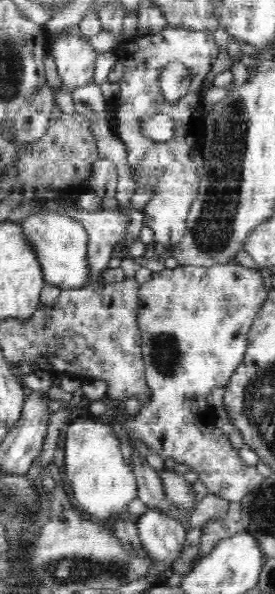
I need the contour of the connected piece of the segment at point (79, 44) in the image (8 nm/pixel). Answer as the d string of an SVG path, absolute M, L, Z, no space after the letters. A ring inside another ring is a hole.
M74 27L75 30L68 32L63 29L50 44L62 85L70 90L93 82L95 60L99 53L90 45L89 38L82 36Z

